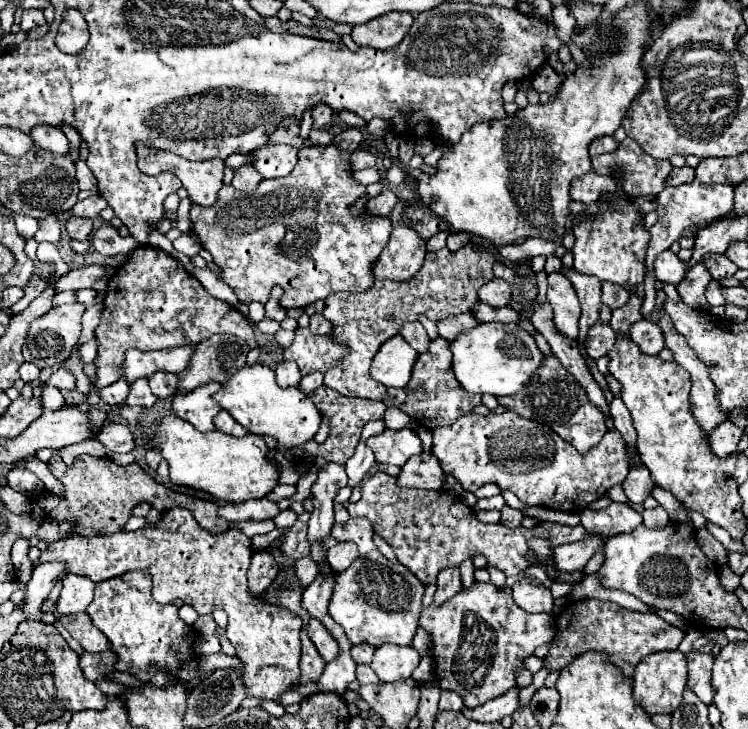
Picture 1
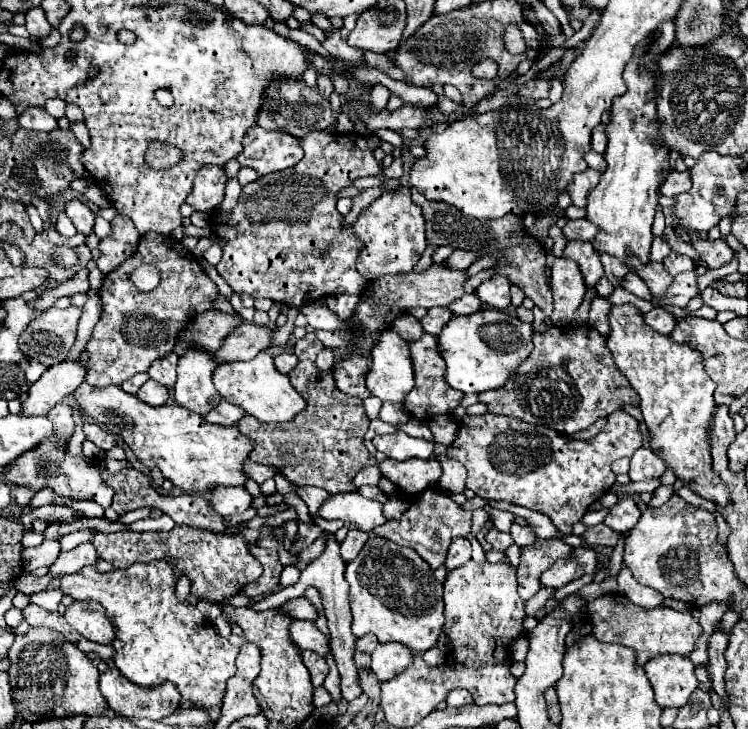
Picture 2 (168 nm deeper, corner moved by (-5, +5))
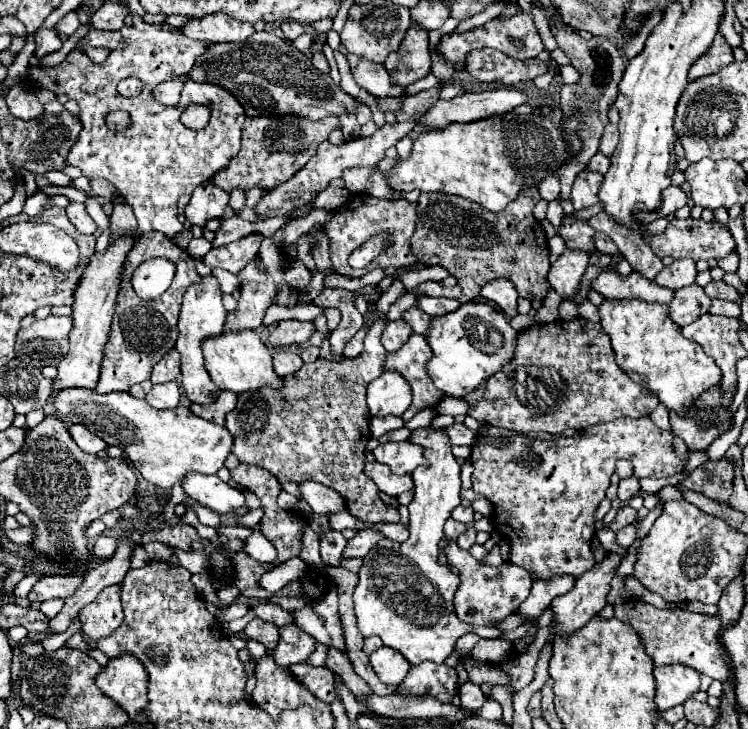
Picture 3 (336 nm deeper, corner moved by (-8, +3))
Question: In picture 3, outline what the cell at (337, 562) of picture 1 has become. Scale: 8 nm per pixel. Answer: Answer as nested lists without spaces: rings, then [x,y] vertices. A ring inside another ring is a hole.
[[[364,529],[364,531],[358,531],[346,545],[344,549],[344,557],[364,557],[368,555],[368,551],[382,539],[380,533],[376,531],[370,531],[370,529]]]

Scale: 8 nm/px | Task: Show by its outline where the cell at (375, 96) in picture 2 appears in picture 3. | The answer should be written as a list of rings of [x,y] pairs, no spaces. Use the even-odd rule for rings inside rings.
[[[412,23],[406,31],[406,37],[398,51],[388,55],[384,67],[394,85],[406,87],[416,79],[422,79],[430,73],[430,51],[428,51],[428,31]]]

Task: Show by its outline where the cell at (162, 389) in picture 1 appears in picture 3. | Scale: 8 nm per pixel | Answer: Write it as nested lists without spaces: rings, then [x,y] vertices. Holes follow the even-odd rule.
[[[172,349],[164,359],[154,367],[150,381],[152,383],[166,383],[166,381],[176,381],[180,375],[180,355],[176,349]]]

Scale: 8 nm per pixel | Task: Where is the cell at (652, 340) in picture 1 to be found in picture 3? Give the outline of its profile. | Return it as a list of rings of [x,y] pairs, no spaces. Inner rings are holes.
[[[688,285],[676,291],[674,299],[668,305],[670,309],[670,319],[678,325],[684,327],[692,321],[696,321],[700,315],[704,315],[710,309],[710,297],[704,295],[704,289],[700,285]]]

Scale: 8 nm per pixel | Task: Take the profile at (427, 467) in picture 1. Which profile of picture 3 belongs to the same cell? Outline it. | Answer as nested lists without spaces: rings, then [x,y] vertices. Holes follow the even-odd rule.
[[[368,461],[364,467],[364,473],[378,485],[380,491],[398,497],[400,493],[412,493],[414,491],[414,481],[412,475],[394,475],[384,463],[376,463],[376,461]]]

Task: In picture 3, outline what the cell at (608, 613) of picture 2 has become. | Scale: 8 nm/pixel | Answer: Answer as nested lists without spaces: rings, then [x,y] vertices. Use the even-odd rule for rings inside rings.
[[[626,599],[624,603],[614,605],[614,617],[620,619],[622,623],[630,625],[638,633],[638,637],[640,637],[646,653],[652,657],[654,665],[682,663],[682,665],[696,669],[698,673],[718,679],[718,681],[732,679],[732,673],[728,667],[728,657],[724,655],[724,649],[720,647],[720,643],[716,639],[718,631],[720,631],[720,623],[716,617],[692,613],[686,609],[656,609],[638,599]]]

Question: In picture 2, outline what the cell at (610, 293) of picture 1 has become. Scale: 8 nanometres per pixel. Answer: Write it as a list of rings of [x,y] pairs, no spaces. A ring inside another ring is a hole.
[[[601,255],[601,263],[605,267],[605,275],[611,281],[611,285],[619,287],[619,281],[629,273],[627,265],[621,265],[621,261],[617,261],[617,257],[609,257],[609,255]]]

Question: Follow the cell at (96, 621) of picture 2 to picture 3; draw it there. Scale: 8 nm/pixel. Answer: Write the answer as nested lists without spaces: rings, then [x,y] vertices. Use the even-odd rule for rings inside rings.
[[[118,585],[102,589],[98,593],[98,597],[80,611],[78,619],[82,625],[82,633],[88,639],[100,641],[100,639],[112,635],[124,619]]]

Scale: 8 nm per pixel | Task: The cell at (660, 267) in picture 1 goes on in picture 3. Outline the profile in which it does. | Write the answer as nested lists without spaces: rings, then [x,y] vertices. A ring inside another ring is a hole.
[[[682,259],[682,261],[674,261],[672,265],[664,267],[654,281],[662,287],[670,287],[670,289],[676,291],[680,287],[692,285],[696,275],[698,275],[696,263],[692,259]]]

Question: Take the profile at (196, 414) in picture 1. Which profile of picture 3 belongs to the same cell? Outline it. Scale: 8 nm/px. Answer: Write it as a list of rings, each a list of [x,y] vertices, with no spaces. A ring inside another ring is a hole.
[[[204,277],[202,283],[188,287],[178,319],[178,329],[180,335],[176,339],[176,351],[180,353],[180,367],[182,367],[182,387],[190,403],[212,403],[220,391],[216,391],[216,385],[212,383],[206,367],[204,367],[204,353],[202,353],[202,343],[210,337],[222,335],[224,333],[224,317],[226,309],[222,305],[222,291],[220,285],[214,277]]]

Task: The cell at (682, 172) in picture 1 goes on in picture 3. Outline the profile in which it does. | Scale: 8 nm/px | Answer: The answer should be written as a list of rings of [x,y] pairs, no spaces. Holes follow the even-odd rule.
[[[670,185],[670,187],[666,187],[666,189],[664,189],[664,195],[662,195],[660,215],[652,215],[652,217],[648,219],[648,223],[654,221],[654,219],[658,219],[658,217],[666,217],[666,215],[678,211],[678,209],[684,207],[686,203],[688,203],[688,195],[684,193],[682,187],[678,187],[678,185]]]

